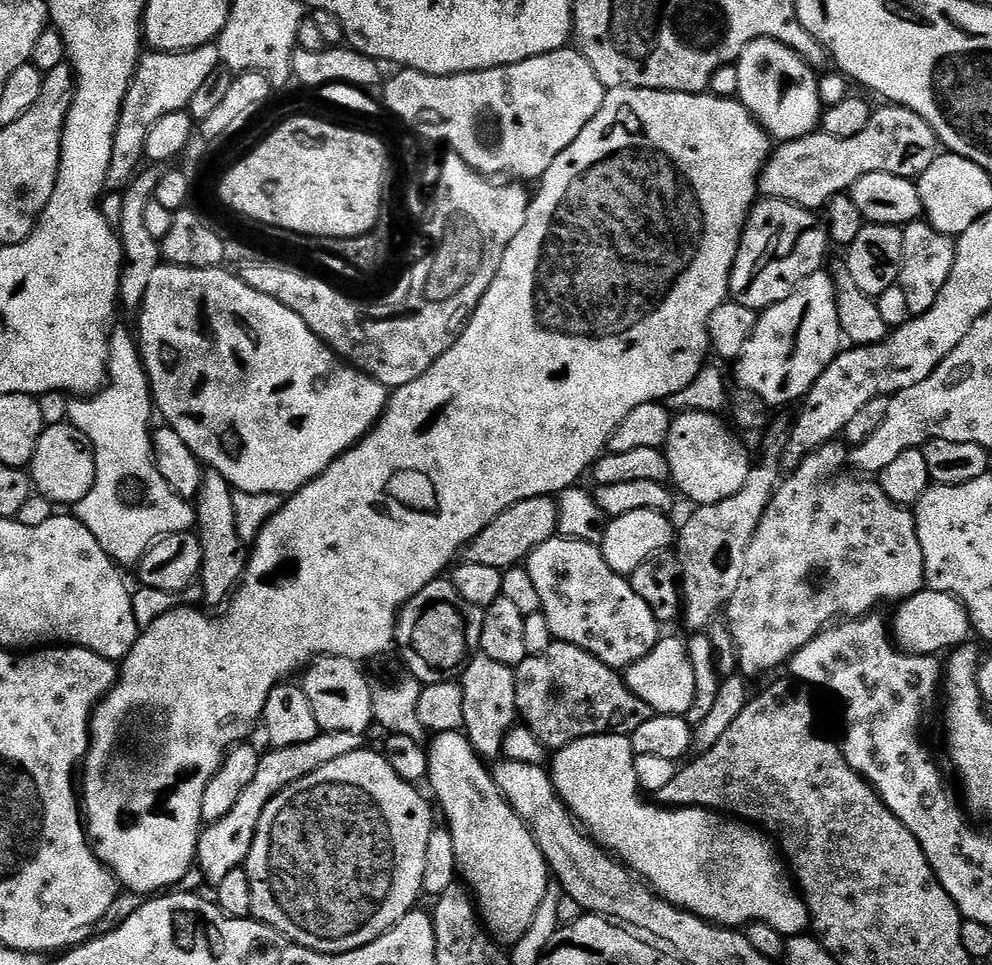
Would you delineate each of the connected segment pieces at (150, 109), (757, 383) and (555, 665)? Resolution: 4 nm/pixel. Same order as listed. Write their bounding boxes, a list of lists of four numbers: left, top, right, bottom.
[[108,43,221,189],[734,270,841,405],[516,640,654,750]]

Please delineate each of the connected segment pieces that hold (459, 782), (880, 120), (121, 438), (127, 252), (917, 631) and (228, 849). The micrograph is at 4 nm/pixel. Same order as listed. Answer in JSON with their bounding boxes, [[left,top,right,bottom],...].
[[426,731,550,946],[759,103,938,210],[67,327,196,565],[118,166,162,310],[890,587,973,656],[195,731,361,886]]

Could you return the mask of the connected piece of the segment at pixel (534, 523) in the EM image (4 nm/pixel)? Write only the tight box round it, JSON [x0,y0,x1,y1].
[462,496,559,570]

